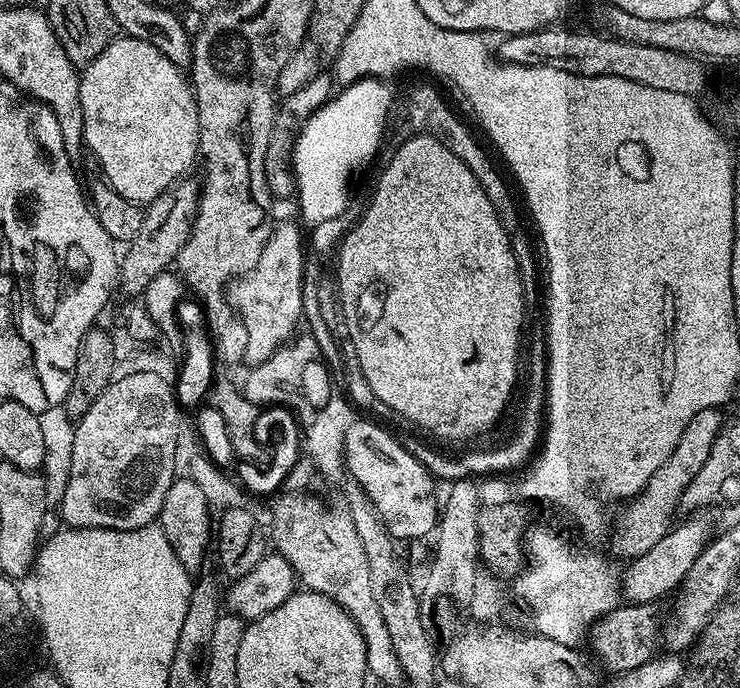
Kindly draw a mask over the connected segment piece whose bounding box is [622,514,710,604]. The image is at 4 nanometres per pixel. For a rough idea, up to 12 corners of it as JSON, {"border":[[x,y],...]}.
{"border":[[692,514],[622,572],[622,596],[652,604],[675,593],[710,543]]}

